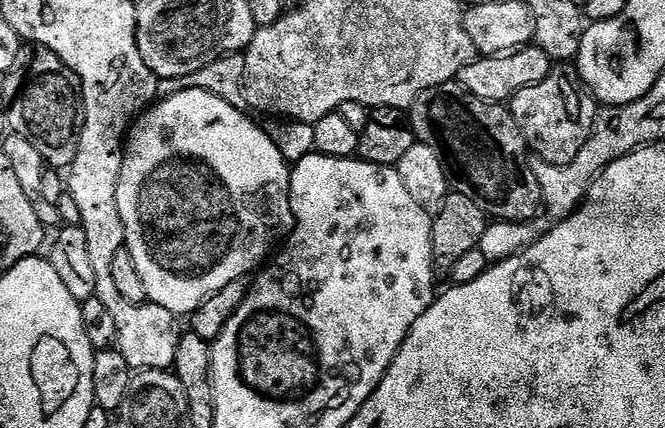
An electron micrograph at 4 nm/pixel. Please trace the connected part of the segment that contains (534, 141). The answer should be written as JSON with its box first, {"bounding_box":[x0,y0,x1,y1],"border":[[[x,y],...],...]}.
{"bounding_box":[510,66,597,166],"border":[[[556,66],[538,86],[530,86],[510,101],[510,111],[522,138],[528,144],[533,157],[554,166],[566,166],[578,158],[578,150],[586,146],[592,128],[596,124],[597,101],[584,87],[577,69],[572,66]]]}

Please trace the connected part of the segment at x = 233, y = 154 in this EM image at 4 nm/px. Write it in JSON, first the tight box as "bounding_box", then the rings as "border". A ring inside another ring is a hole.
{"bounding_box":[118,89,294,318],"border":[[[204,89],[186,90],[153,103],[131,125],[126,136],[122,174],[118,178],[118,214],[122,214],[124,248],[130,254],[130,258],[134,258],[134,267],[138,270],[138,278],[142,278],[142,286],[146,288],[148,300],[157,308],[170,310],[177,318],[184,318],[196,312],[202,306],[202,302],[214,298],[214,294],[230,286],[230,282],[251,277],[273,255],[274,249],[287,237],[294,223],[290,202],[292,174],[289,161],[280,153],[271,135],[267,131],[255,128],[242,112],[239,107],[227,104],[222,98]]]}

